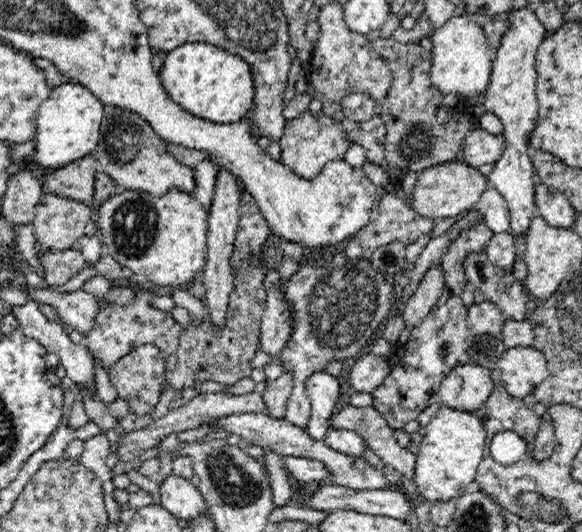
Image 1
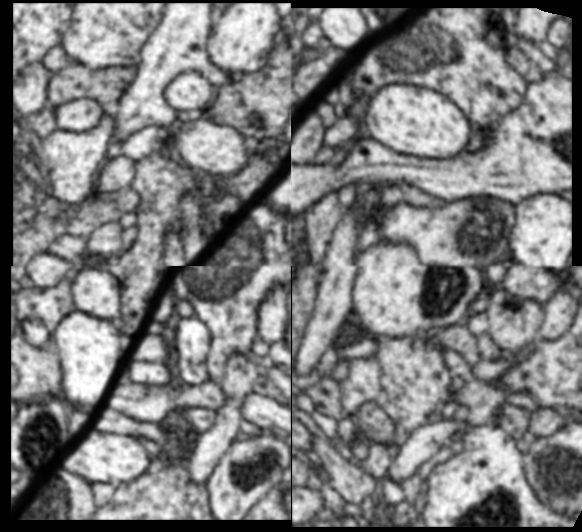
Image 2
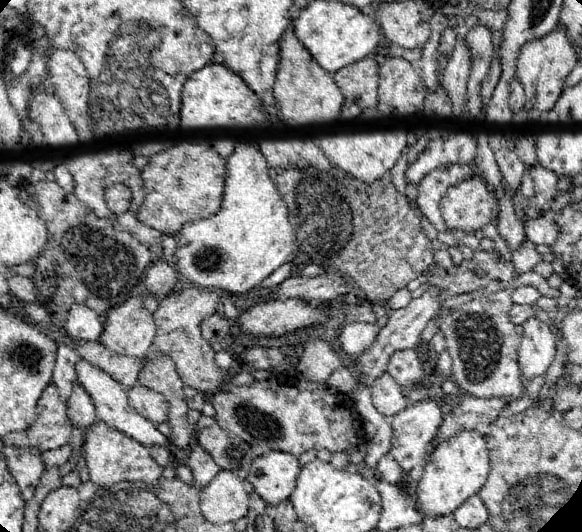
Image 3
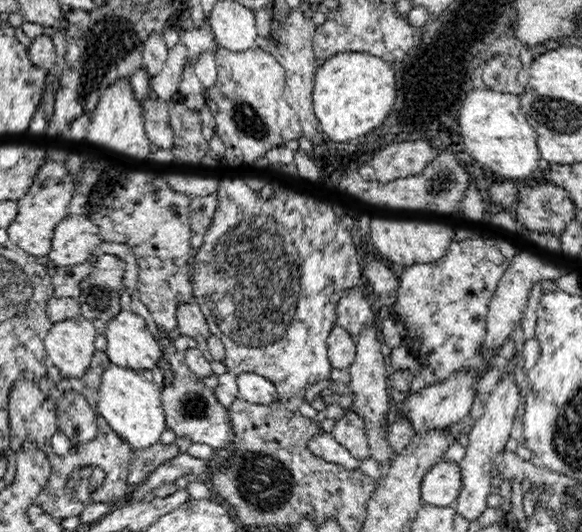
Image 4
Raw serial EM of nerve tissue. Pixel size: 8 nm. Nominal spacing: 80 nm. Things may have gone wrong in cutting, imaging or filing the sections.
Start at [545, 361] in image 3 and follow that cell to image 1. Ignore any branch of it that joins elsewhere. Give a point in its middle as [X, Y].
[178, 496]

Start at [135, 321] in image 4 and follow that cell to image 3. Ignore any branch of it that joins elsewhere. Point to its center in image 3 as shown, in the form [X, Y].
[274, 477]

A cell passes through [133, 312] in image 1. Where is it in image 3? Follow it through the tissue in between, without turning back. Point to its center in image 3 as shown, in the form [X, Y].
[430, 193]

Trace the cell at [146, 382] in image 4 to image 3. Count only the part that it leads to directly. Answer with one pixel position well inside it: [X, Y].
[336, 504]

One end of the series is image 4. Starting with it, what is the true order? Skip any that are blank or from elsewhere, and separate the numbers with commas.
4, 2, 1, 3

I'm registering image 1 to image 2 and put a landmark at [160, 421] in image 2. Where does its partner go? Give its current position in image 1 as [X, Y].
[330, 484]

